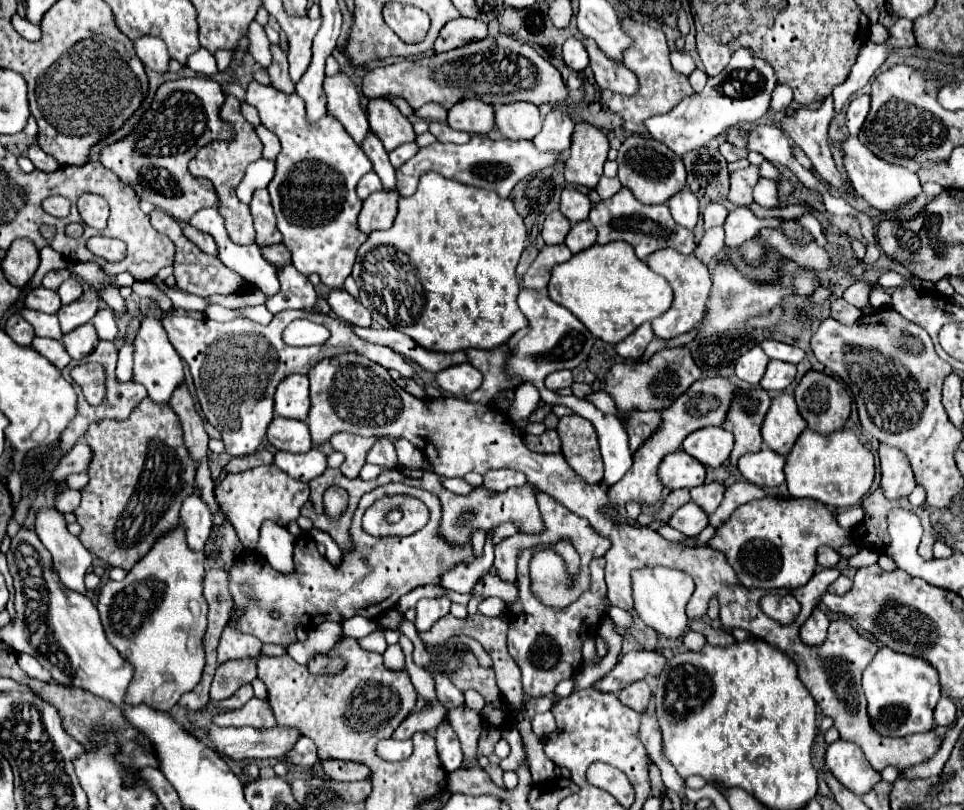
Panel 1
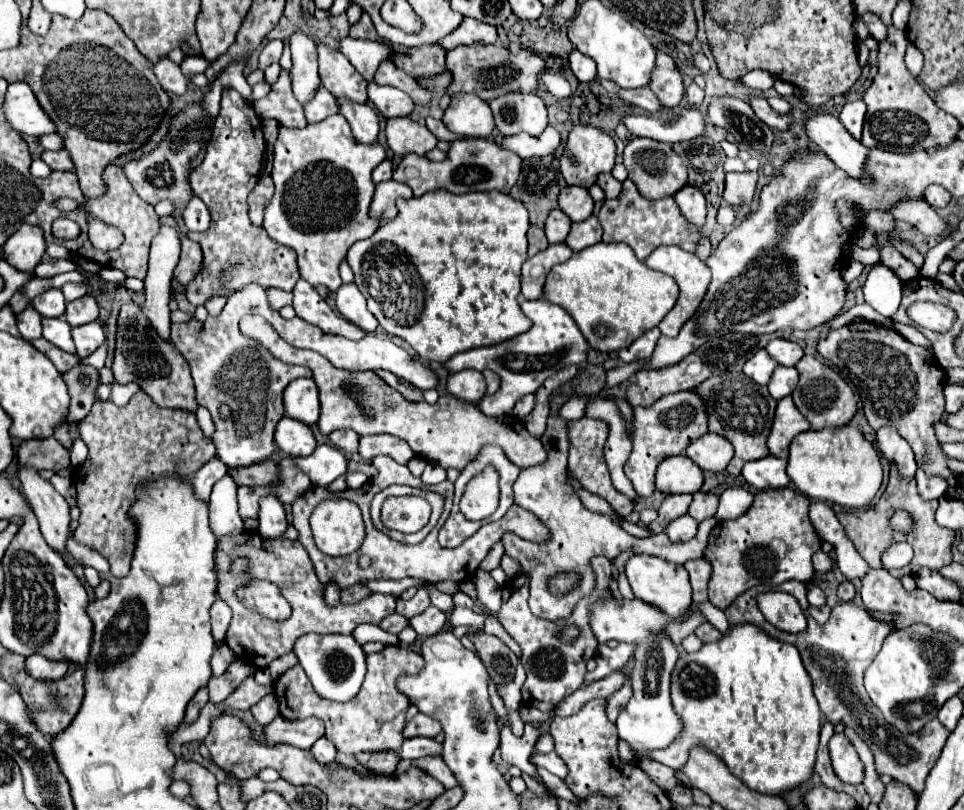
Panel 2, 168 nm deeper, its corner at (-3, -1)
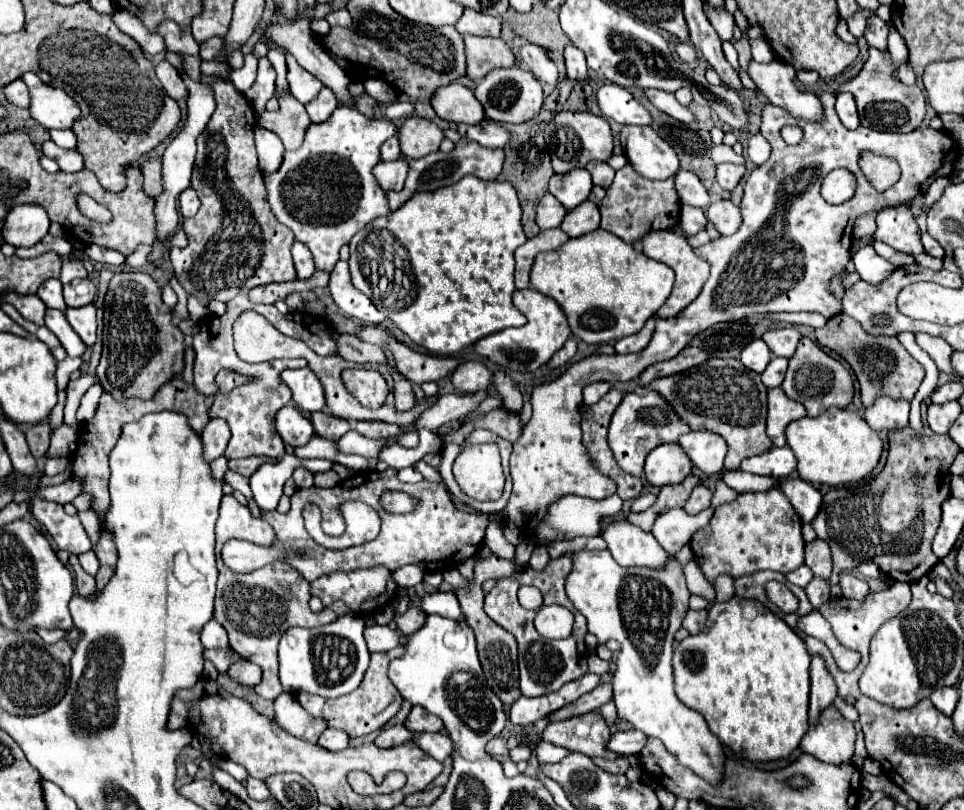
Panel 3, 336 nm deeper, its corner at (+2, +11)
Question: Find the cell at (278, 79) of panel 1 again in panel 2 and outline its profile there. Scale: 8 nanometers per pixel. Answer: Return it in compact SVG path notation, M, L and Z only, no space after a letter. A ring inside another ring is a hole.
M282 70L278 80L272 84L272 92L254 104L254 110L258 112L260 118L274 118L286 128L304 128L306 118L302 104L294 100L292 84L290 84L290 74L288 70Z

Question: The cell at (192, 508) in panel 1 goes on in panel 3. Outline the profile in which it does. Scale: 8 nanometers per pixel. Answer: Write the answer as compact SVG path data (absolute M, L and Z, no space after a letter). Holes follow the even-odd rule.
M211 418L207 426L201 432L203 444L205 444L205 460L213 462L217 456L221 456L229 442L229 426L221 418Z

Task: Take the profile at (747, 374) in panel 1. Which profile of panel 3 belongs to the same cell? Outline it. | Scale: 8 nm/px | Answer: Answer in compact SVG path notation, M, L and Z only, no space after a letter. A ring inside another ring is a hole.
M753 340L751 344L747 344L741 350L741 362L749 370L753 370L757 374L761 374L767 368L767 364L769 364L771 358L773 358L773 354L771 354L771 350L767 348L767 344L763 340Z

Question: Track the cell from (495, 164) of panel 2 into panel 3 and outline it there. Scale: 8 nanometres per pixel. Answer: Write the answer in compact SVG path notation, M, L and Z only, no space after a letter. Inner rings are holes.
M461 140L455 144L455 150L445 154L445 152L433 152L433 154L427 154L419 160L407 160L411 170L409 170L409 176L405 180L405 188L397 194L397 192L387 192L387 200L389 200L389 212L395 212L397 208L401 208L401 204L405 204L413 194L417 192L433 192L433 190L439 190L443 186L449 186L449 184L455 184L459 182L463 176L467 174L473 174L481 180L497 180L499 172L501 172L501 166L503 166L503 150L499 148L483 148L479 146L477 142L473 140Z

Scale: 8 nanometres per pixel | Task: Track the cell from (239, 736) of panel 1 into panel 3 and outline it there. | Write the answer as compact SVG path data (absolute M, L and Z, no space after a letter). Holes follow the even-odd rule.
M291 694L277 696L275 722L281 728L285 728L287 732L293 732L293 736L303 738L303 740L313 742L313 744L317 744L321 732L327 728L325 720L313 718L311 714L307 714L305 708L301 708L301 704L297 704L295 696L291 696Z

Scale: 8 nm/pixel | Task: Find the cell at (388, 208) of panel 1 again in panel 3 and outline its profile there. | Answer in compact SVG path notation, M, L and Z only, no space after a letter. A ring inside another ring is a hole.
M399 158L399 160L393 160L393 162L383 162L381 160L373 168L373 174L375 174L377 182L381 184L381 188L385 192L389 192L389 190L401 192L403 182L407 178L407 172L409 172L409 164L407 164L405 158Z

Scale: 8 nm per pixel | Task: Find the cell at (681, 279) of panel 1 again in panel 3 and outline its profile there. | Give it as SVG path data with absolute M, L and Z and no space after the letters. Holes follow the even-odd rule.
M649 232L649 236L645 236L645 240L641 240L641 242L643 242L643 254L645 256L659 260L659 262L665 262L667 266L671 266L675 270L673 292L667 298L667 302L657 310L659 318L671 318L677 312L681 312L681 308L689 306L697 298L697 292L701 292L705 280L709 278L709 264L705 264L705 260L695 256L693 248L687 244L687 238L677 236L673 232Z

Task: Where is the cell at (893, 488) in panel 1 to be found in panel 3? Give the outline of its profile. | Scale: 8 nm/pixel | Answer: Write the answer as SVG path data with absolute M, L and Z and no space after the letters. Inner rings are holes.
M879 396L873 406L865 408L865 422L877 432L903 428L909 422L909 408L911 404L907 400Z

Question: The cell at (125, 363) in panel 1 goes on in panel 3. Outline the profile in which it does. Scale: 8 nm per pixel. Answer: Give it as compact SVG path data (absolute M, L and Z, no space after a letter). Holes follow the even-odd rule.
M93 384L81 398L81 406L77 410L77 422L79 424L87 424L93 416L95 416L95 410L97 410L97 404L99 404L99 398L101 398L103 390L99 388L99 384Z

